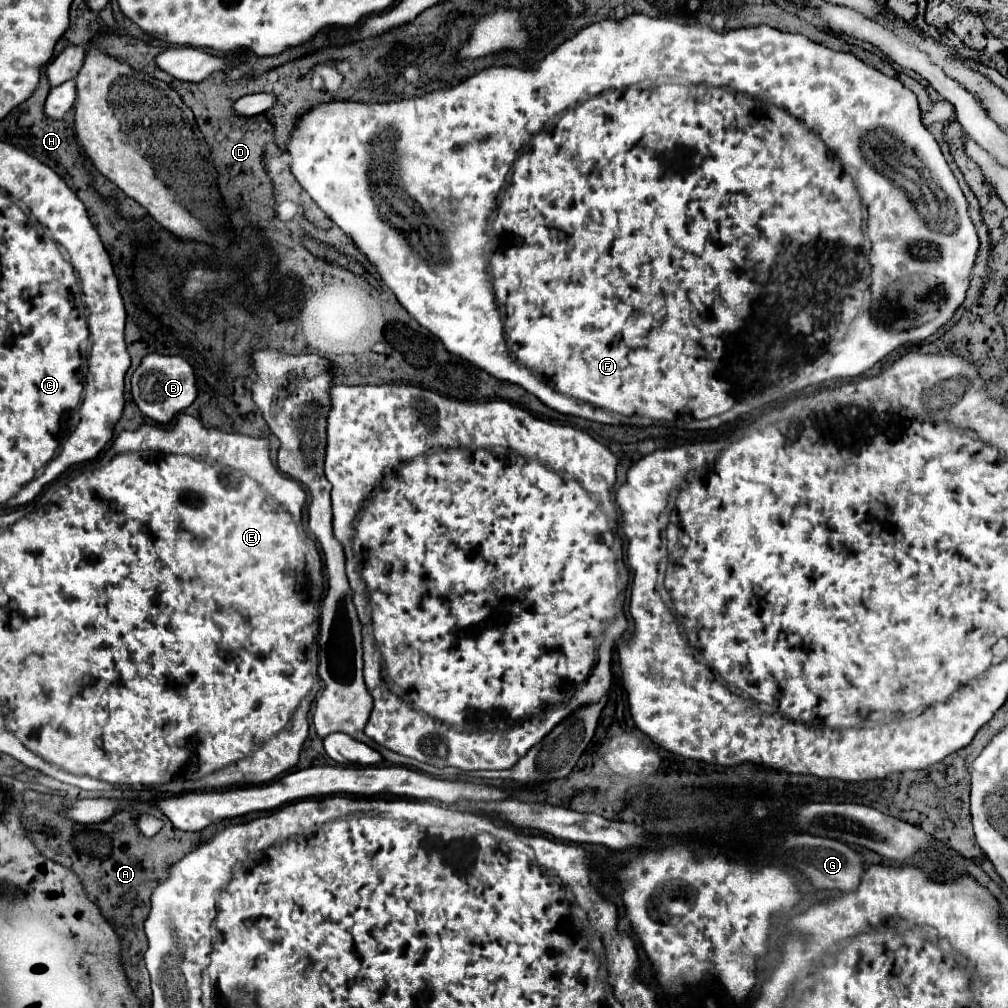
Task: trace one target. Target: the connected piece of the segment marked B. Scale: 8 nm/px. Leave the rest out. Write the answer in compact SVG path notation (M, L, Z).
M157 353L145 355L141 365L131 377L131 385L133 385L133 401L137 403L139 411L157 423L171 423L175 415L187 409L197 397L193 367L181 357L165 357Z

